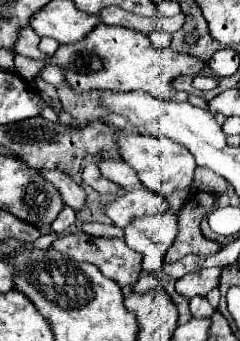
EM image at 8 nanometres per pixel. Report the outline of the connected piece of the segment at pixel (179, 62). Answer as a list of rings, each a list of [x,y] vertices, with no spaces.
[[[96,25],[86,37],[76,43],[60,45],[52,57],[30,59],[24,55],[16,55],[16,73],[24,81],[32,81],[36,73],[46,65],[58,65],[64,69],[64,79],[72,91],[144,91],[156,99],[166,99],[174,95],[172,79],[180,75],[198,75],[204,63],[196,57],[176,53],[172,49],[154,51],[148,37],[142,33],[134,33],[122,27],[106,27]]]

